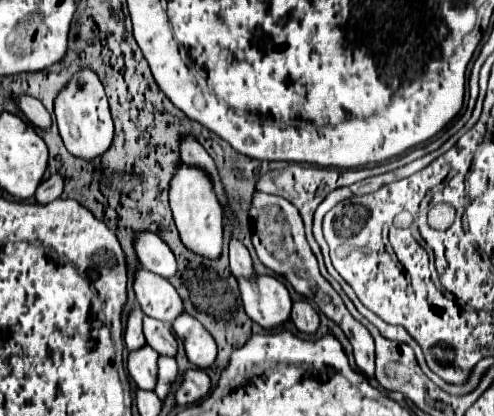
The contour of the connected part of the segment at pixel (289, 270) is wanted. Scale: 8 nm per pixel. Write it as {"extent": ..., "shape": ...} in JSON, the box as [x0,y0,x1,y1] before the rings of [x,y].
{"extent":[250,192,374,378],"shape":[[[256,192],[254,200],[252,200],[252,208],[250,208],[250,216],[252,216],[252,242],[256,246],[258,258],[264,266],[272,268],[278,276],[282,276],[286,282],[292,284],[292,288],[304,296],[306,300],[312,300],[324,314],[326,318],[330,318],[334,324],[338,324],[346,338],[350,340],[352,348],[354,348],[354,360],[356,366],[364,372],[366,378],[374,378],[374,354],[372,354],[372,336],[370,332],[350,316],[348,308],[344,306],[342,298],[338,296],[338,292],[330,286],[330,282],[320,274],[318,270],[318,260],[312,254],[306,236],[304,236],[304,222],[302,216],[298,212],[298,208],[294,204],[290,204],[286,198],[282,196],[272,196],[272,194],[264,194],[264,192]]]}

